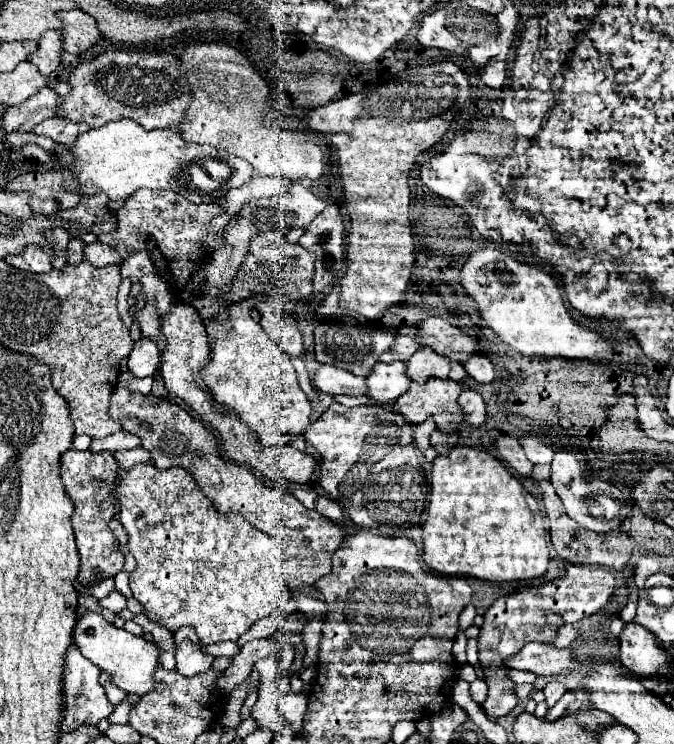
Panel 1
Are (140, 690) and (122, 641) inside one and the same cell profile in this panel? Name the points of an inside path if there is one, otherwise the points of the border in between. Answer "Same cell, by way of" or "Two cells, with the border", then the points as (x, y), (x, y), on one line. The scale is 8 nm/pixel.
Same cell, by way of (135, 666)

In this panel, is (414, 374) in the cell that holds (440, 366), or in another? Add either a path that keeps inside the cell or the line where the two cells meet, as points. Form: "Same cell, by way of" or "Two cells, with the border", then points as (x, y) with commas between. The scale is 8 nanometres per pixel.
Same cell, by way of (426, 366)

